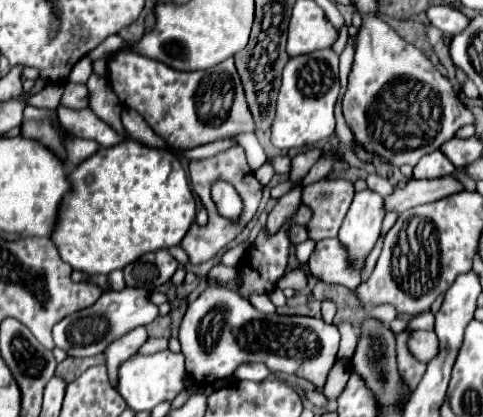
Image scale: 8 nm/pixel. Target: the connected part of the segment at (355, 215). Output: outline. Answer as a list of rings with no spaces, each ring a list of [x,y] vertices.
[[[371,190],[357,192],[341,224],[339,240],[347,250],[349,266],[359,270],[373,250],[383,222],[383,198]]]

